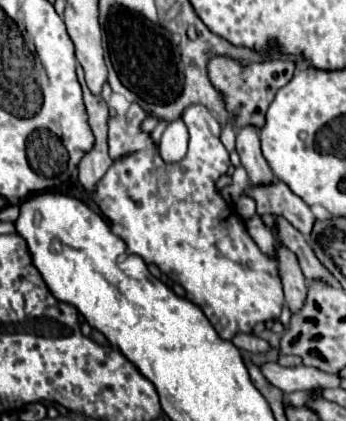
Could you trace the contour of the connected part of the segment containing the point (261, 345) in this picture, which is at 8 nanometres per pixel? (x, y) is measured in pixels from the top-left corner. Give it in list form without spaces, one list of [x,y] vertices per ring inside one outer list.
[[[236,335],[232,339],[232,343],[238,347],[238,349],[244,349],[244,351],[250,351],[250,353],[268,353],[272,347],[268,341],[256,337],[256,335]]]

